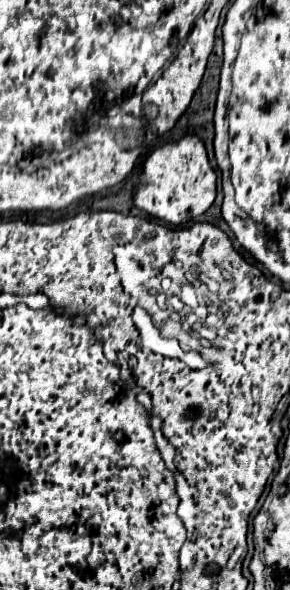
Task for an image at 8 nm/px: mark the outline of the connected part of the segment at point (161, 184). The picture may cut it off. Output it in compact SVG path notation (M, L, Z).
M188 135L176 143L168 143L156 149L140 177L134 193L134 205L146 211L150 217L172 225L186 225L194 217L202 215L216 199L216 171L212 169L204 143L196 135Z

